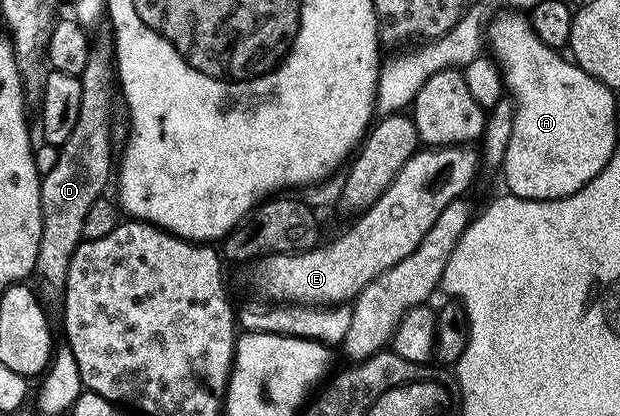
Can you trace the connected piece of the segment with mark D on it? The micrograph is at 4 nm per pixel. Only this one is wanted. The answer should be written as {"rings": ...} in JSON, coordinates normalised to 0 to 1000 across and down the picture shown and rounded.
{"rings":[[[176,77],[165,79],[156,91],[150,91],[145,130],[142,132],[142,151],[135,151],[135,171],[132,173],[132,226],[129,228],[129,286],[123,286],[123,305],[116,315],[116,325],[92,361],[94,380],[87,387],[87,399],[81,409],[73,409],[68,425],[68,572],[65,575],[65,603],[61,606],[60,663],[68,663],[68,675],[82,695],[84,702],[98,707],[106,690],[106,663],[110,661],[110,632],[116,623],[116,613],[123,603],[123,594],[131,584],[132,548],[135,546],[135,522],[142,517],[142,498],[148,498],[148,488],[156,474],[166,471],[171,433],[181,425],[181,387],[177,397],[177,279],[184,272],[184,224],[187,233],[187,149],[184,144],[184,103]]]}

